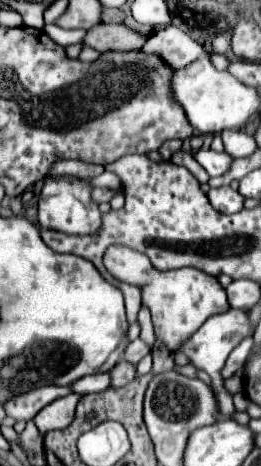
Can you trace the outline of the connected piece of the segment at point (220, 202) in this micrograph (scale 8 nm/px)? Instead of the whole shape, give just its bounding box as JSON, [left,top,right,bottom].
[207,186,245,214]

